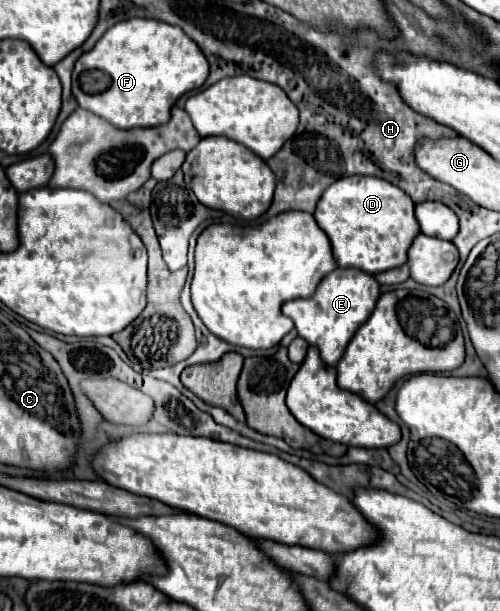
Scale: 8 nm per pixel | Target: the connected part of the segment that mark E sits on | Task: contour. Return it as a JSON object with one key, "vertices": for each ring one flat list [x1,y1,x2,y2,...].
{"vertices":[[338,267,320,281,312,297,286,301,282,305,282,313,294,321,296,331,302,339,320,349,322,361,326,361,326,365,336,365,346,345,354,337,356,329,362,323,366,323,366,319,372,315,378,297,380,297,380,285,372,275,358,269]]}

